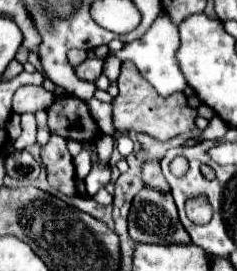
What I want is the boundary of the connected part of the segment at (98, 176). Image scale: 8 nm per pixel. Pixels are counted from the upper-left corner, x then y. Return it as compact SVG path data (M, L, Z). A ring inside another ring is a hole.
M92 144L92 152L90 152L90 160L92 160L92 170L86 178L86 190L90 196L94 196L100 188L104 188L110 178L112 178L112 168L108 164L102 164L98 160L98 152L96 152L96 144Z

